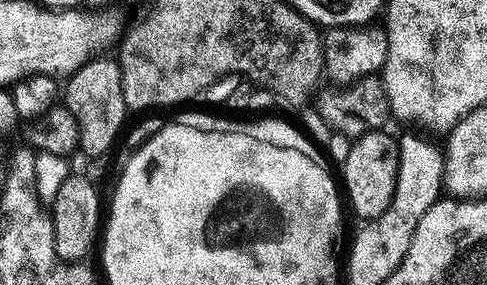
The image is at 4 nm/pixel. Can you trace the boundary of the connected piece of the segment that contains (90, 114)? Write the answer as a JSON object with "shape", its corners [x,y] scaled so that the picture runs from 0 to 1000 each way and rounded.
{"shape":[[[185,204],[158,253],[146,256],[138,270],[136,291],[127,309],[127,365],[129,375],[144,386],[144,400],[152,400],[152,428],[160,428],[160,470],[164,474],[166,537],[175,533],[181,547],[205,547],[211,533],[222,533],[230,519],[230,502],[238,491],[238,474],[248,474],[246,446],[255,435],[255,404],[265,404],[267,382],[259,372],[259,358],[251,344],[251,260],[246,256],[246,228],[236,207],[205,211],[207,204]]]}

